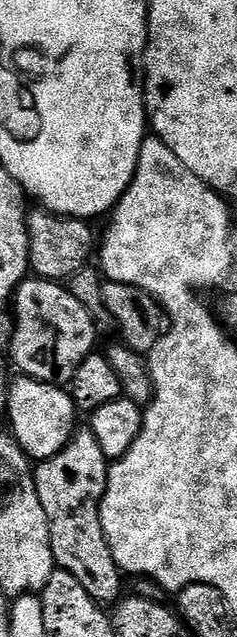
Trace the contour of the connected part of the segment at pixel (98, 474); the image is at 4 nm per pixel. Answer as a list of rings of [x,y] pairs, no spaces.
[[[82,428],[64,449],[56,452],[56,456],[37,463],[32,474],[40,504],[44,504],[44,516],[48,516],[55,567],[80,580],[84,592],[99,604],[117,603],[124,594],[124,572],[116,564],[112,548],[108,548],[102,527],[102,498],[106,494],[110,468],[111,463],[100,449],[94,433]]]

